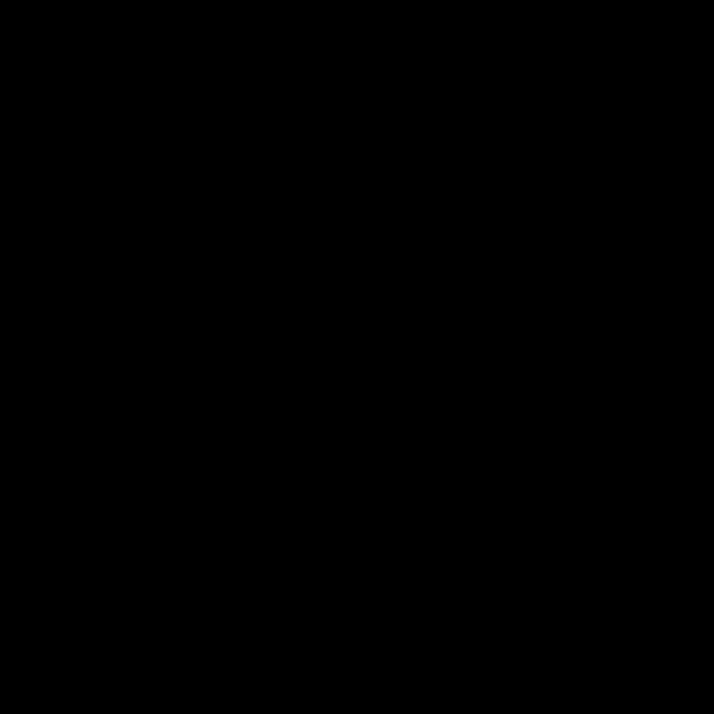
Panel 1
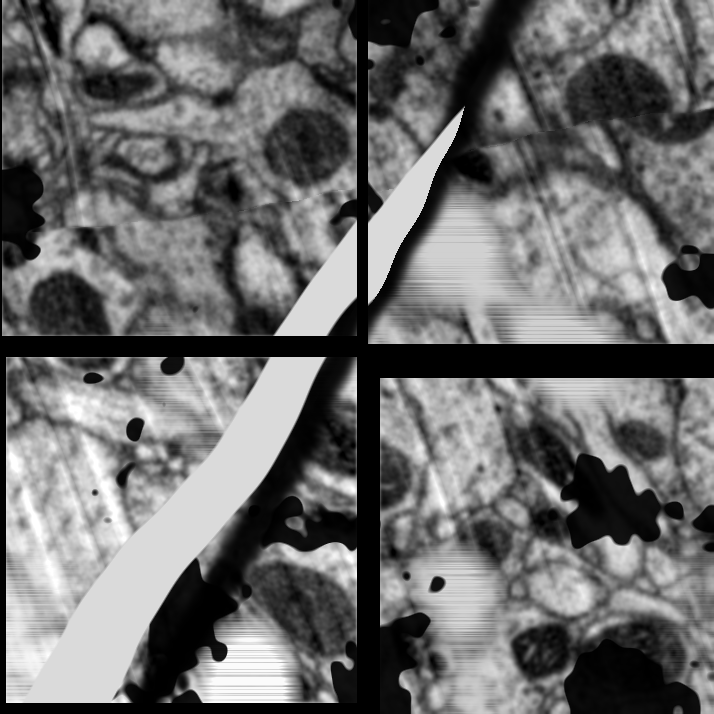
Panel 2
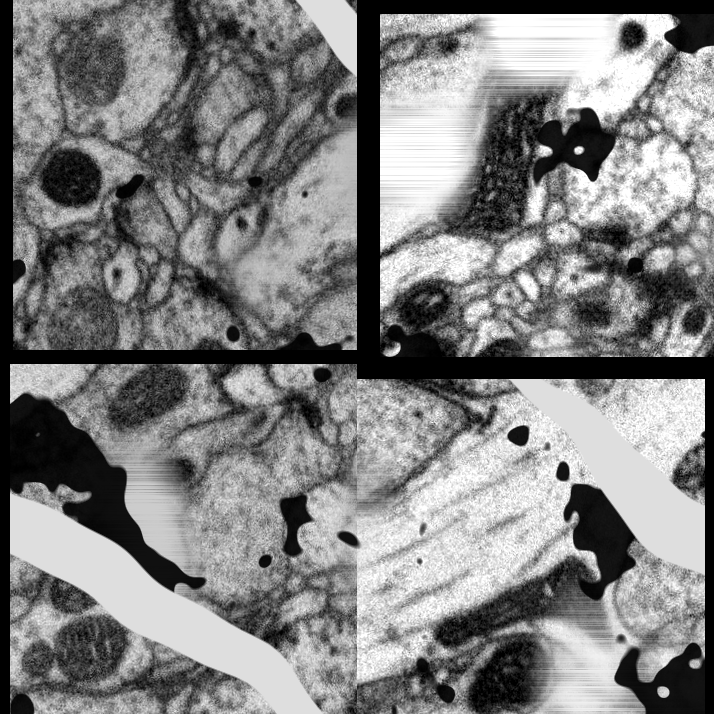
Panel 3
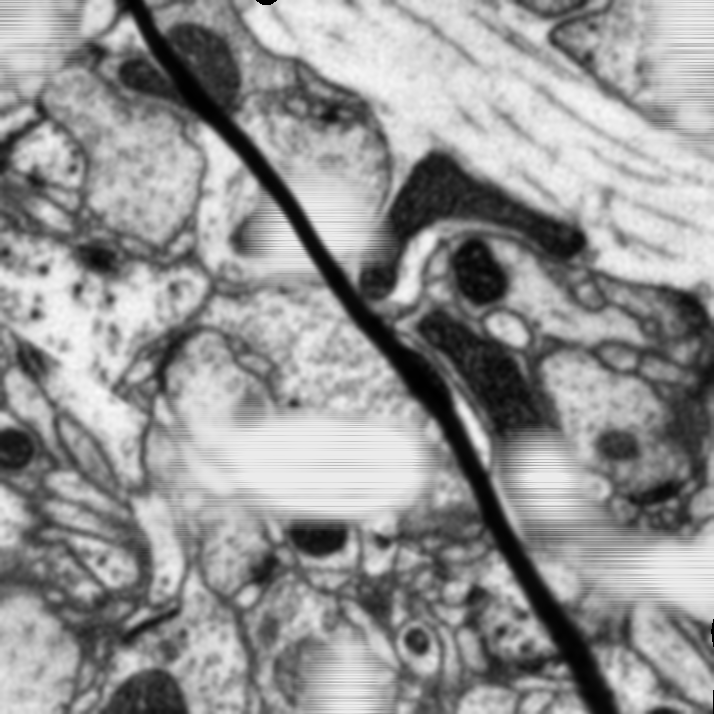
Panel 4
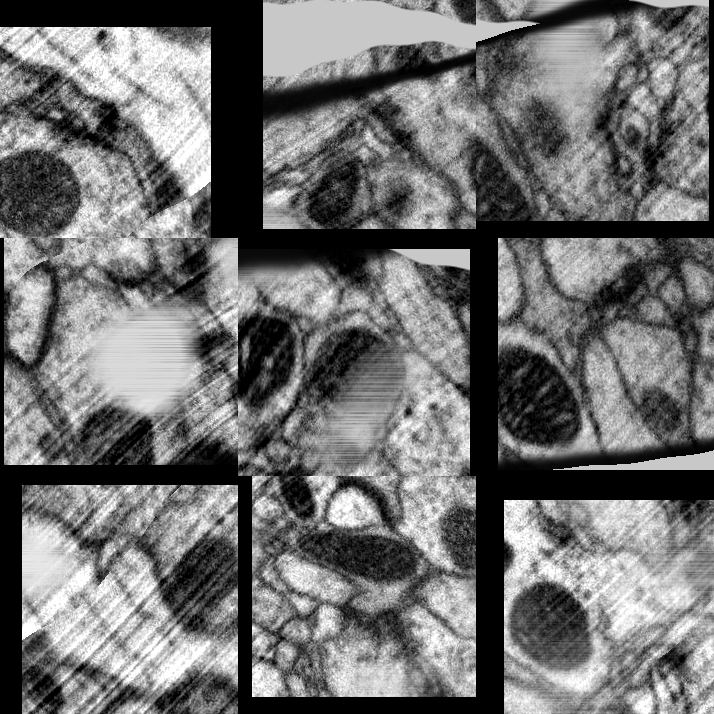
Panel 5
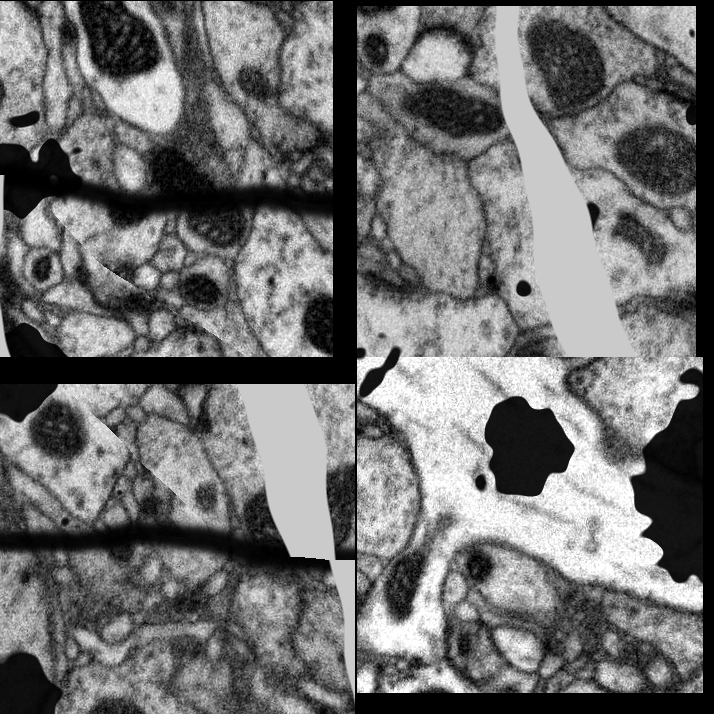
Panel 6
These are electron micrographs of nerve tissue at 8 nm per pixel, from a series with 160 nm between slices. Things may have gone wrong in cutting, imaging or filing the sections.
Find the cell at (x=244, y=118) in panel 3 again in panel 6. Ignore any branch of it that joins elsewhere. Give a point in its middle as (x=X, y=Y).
(x=74, y=412)

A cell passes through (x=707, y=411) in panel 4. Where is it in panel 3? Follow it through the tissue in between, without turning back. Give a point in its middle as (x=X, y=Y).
(x=513, y=675)

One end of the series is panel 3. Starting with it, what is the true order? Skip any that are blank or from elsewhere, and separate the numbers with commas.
3, 4, 6, 5, 2

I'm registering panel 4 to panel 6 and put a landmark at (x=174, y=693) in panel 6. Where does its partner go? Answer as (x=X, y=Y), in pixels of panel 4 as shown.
(x=207, y=672)

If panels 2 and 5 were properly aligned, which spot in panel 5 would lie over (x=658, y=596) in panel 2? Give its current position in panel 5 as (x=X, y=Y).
(x=369, y=304)

